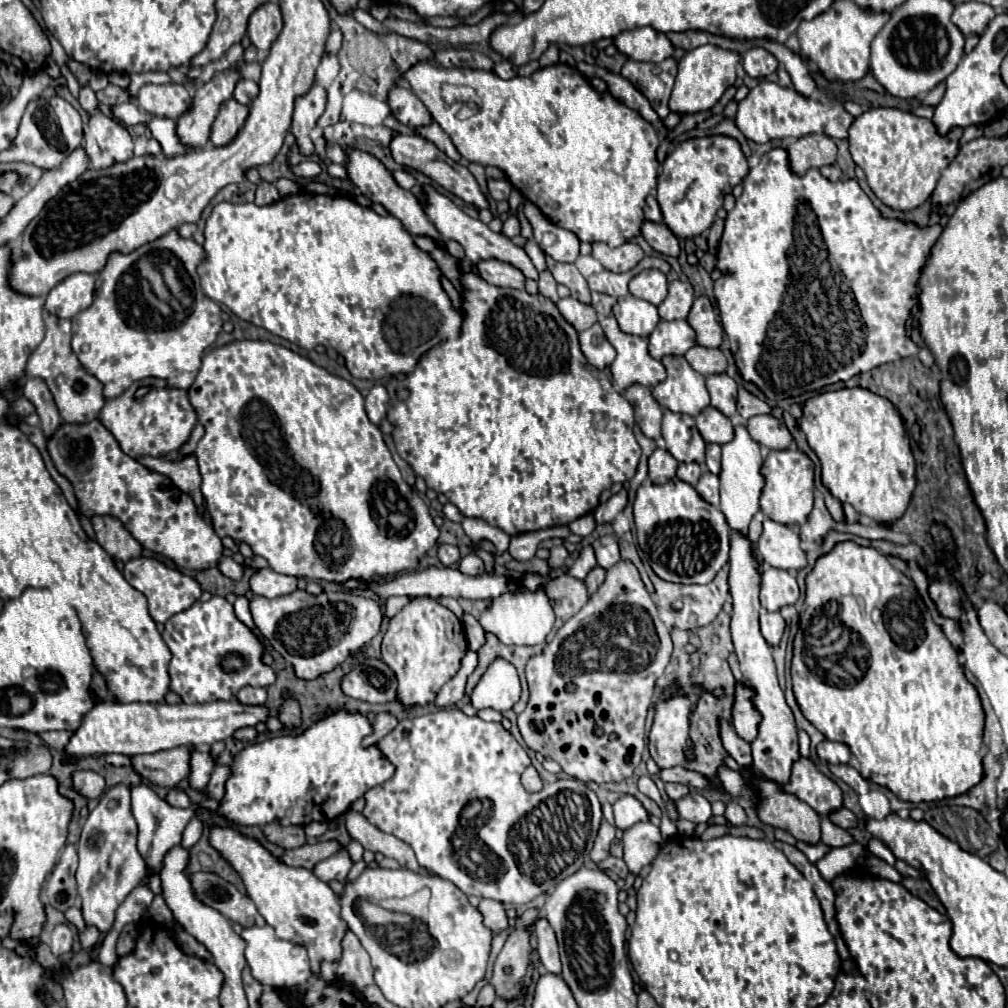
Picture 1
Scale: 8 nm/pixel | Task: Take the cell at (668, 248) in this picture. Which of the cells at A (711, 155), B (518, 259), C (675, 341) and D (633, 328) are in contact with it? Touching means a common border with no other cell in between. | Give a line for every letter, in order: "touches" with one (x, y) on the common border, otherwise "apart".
A: touches (670, 230)
B: apart
C: apart
D: apart

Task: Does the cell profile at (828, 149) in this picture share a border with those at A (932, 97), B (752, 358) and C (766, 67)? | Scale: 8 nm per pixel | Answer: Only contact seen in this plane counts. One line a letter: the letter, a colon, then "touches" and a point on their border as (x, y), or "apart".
A: apart
B: touches (790, 167)
C: apart

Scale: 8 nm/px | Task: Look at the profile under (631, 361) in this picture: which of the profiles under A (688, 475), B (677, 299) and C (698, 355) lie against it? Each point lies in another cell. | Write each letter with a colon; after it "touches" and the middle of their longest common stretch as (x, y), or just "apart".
A: apart
B: apart
C: apart

